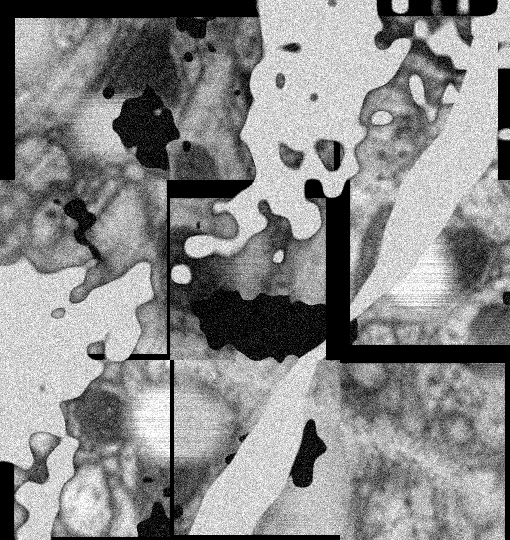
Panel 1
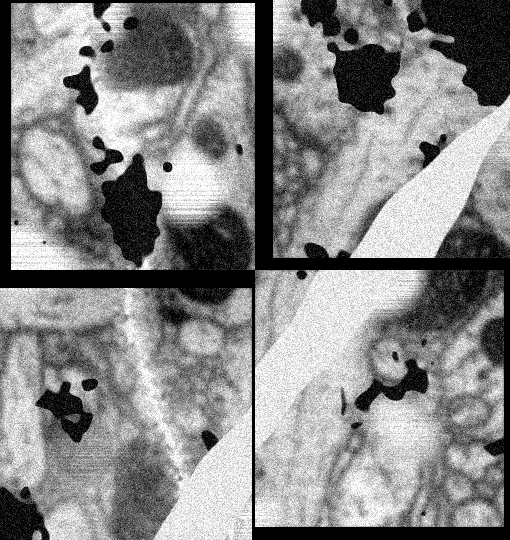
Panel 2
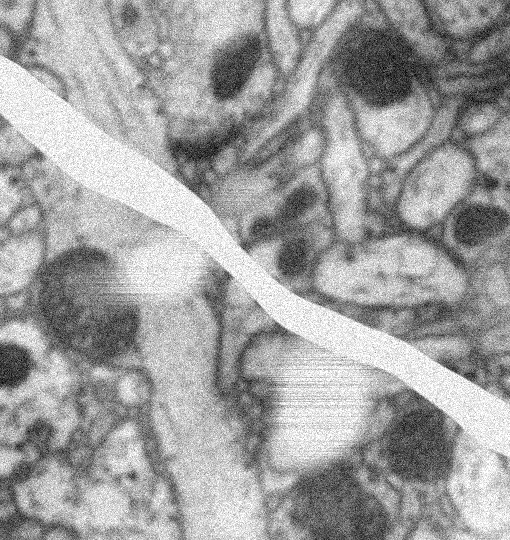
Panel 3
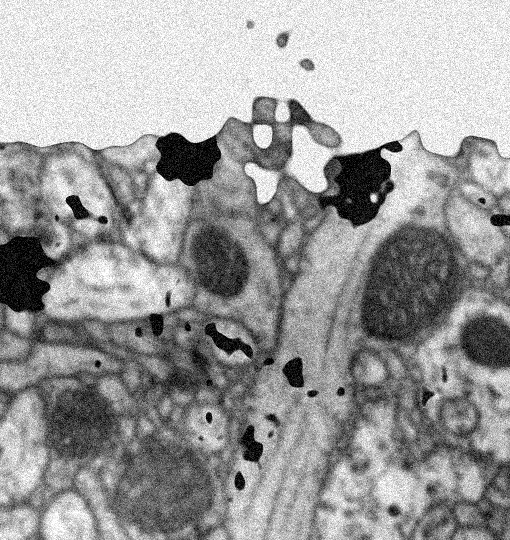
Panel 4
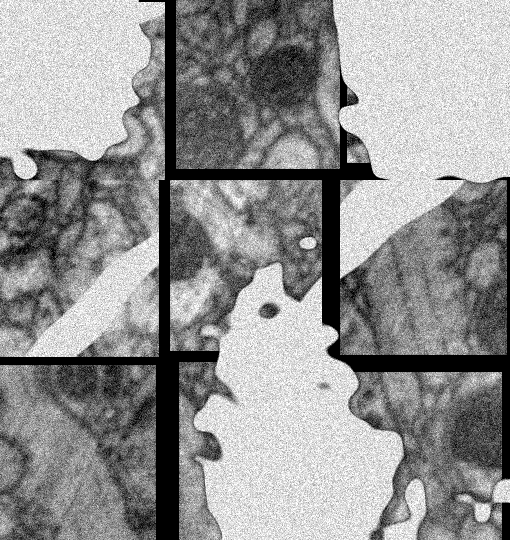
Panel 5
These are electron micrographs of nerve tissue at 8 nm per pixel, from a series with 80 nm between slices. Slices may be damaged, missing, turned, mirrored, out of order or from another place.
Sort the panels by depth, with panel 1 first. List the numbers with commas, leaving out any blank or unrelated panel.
1, 2, 5, 4, 3

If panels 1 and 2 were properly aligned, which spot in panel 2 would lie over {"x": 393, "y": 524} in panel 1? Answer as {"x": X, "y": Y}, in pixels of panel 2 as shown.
{"x": 371, "y": 493}

